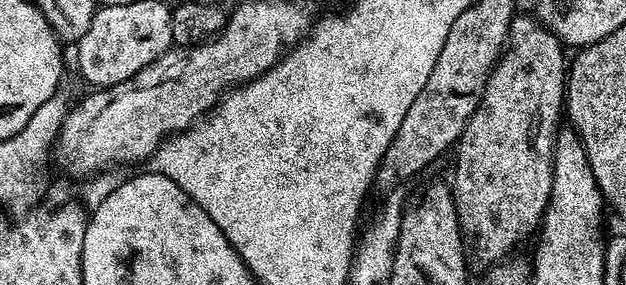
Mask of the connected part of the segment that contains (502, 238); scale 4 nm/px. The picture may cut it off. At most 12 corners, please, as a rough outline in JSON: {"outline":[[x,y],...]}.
{"outline":[[513,18],[454,148],[483,265],[539,228],[565,48]]}

